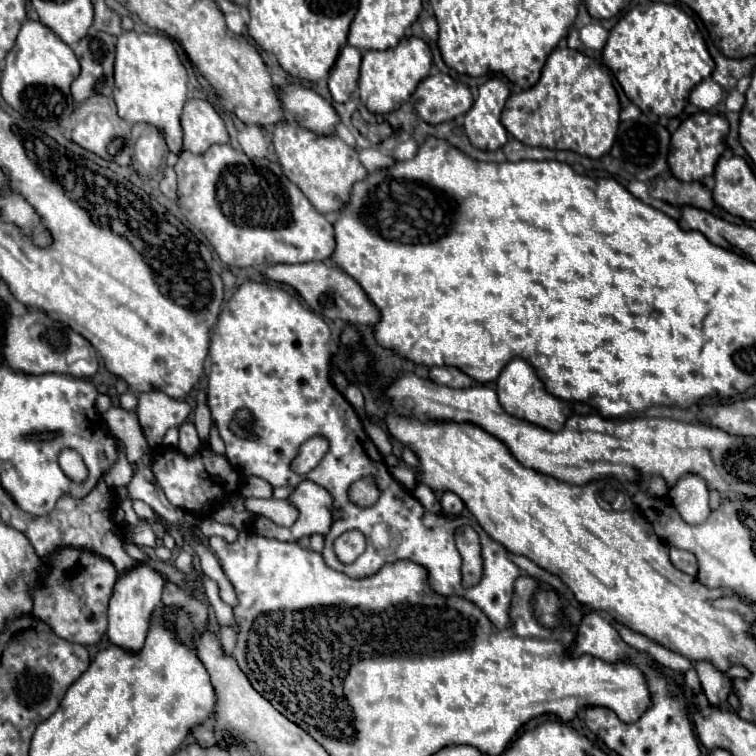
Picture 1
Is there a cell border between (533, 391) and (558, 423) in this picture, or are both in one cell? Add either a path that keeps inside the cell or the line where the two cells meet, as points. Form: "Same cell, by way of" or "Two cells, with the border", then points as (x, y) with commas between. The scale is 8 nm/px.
Same cell, by way of (545, 406)

